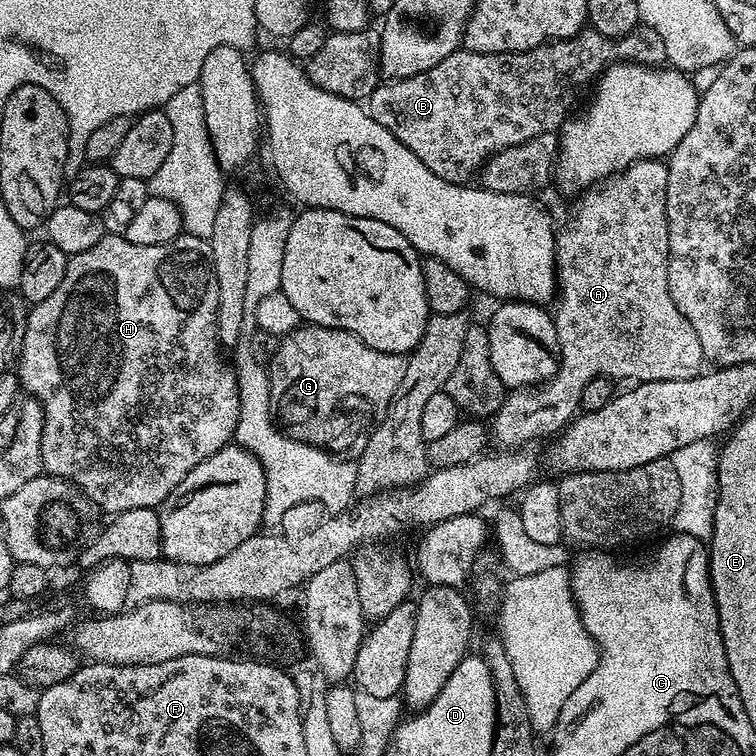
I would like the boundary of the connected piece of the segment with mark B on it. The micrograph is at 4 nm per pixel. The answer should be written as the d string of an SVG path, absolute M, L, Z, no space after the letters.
M591 26L573 36L571 40L557 40L525 52L503 52L502 54L482 54L457 50L450 58L442 58L438 66L422 70L410 78L377 84L366 101L369 114L386 126L414 158L426 165L426 170L434 170L438 178L451 184L468 184L484 167L484 163L496 152L501 152L522 142L530 142L547 132L556 132L569 119L576 92L583 84L591 85L610 62L631 62L645 66L660 66L667 61L666 45L654 30L638 27L621 40L607 40Z

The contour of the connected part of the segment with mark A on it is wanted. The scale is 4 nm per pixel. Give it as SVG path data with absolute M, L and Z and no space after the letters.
M663 159L635 160L625 172L618 172L615 176L610 176L607 180L601 180L600 183L593 184L591 188L581 191L578 196L580 201L573 206L568 221L561 228L559 225L556 232L556 282L558 291L554 297L554 305L556 304L554 319L556 333L558 334L558 346L560 347L560 365L548 383L535 388L512 390L505 395L502 406L490 420L491 439L493 441L497 440L500 443L497 445L501 449L515 450L522 448L536 442L532 440L538 439L539 436L549 435L548 437L551 437L553 434L567 428L580 412L582 389L586 386L586 382L590 382L590 378L607 376L616 382L619 382L619 380L662 382L663 380L685 380L701 375L706 364L702 342L698 342L698 334L694 334L694 326L690 326L690 322L686 322L686 318L682 318L678 306L674 306L674 298L670 298L670 286L668 285L668 219L666 218L667 177L668 165Z

